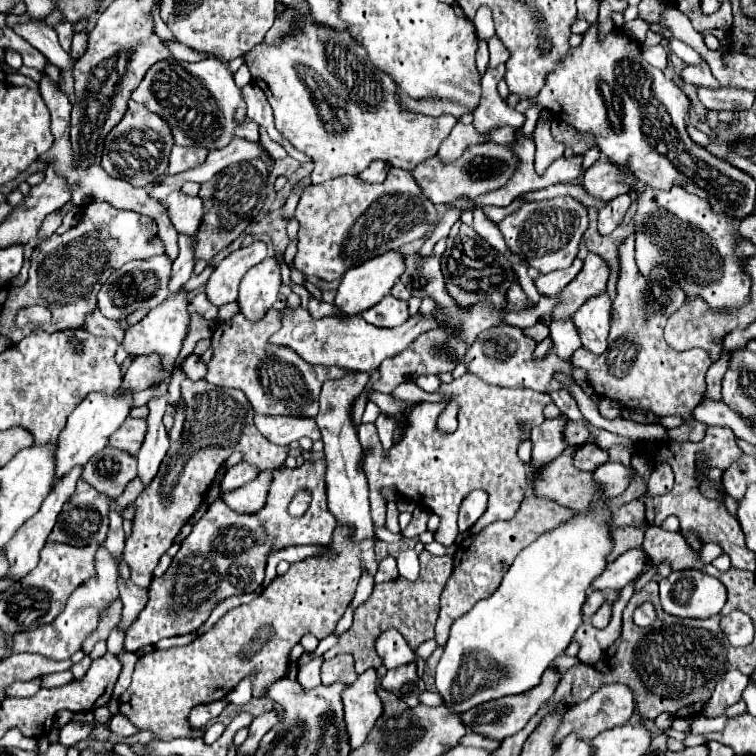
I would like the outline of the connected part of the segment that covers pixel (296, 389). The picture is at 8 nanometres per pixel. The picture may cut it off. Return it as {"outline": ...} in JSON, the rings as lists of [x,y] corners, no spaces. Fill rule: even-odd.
{"outline":[[[275,309],[265,313],[265,317],[259,321],[249,321],[237,313],[233,319],[217,323],[211,337],[211,347],[203,355],[209,365],[205,379],[221,387],[241,389],[259,415],[315,417],[323,383],[341,379],[349,371],[345,371],[345,367],[309,365],[293,349],[269,343],[269,337],[277,329],[281,329],[281,313]]]}

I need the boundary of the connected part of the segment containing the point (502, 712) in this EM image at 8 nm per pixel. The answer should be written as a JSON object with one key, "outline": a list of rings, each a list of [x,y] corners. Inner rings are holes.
{"outline":[[[547,669],[543,673],[543,679],[537,687],[525,691],[525,693],[519,693],[519,695],[509,695],[509,697],[501,697],[501,699],[495,699],[495,701],[489,701],[489,703],[483,703],[483,705],[477,705],[465,713],[459,713],[459,719],[463,721],[463,725],[467,725],[473,733],[479,733],[487,739],[497,739],[497,741],[503,741],[505,737],[521,731],[527,721],[539,711],[539,707],[543,703],[547,703],[547,699],[553,695],[557,683],[559,683],[559,673],[553,671],[553,669]]]}

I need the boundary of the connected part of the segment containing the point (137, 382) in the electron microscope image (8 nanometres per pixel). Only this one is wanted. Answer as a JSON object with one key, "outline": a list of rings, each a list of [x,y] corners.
{"outline":[[[151,353],[147,357],[137,357],[125,377],[123,377],[123,387],[131,387],[135,391],[143,391],[147,387],[151,387],[153,383],[157,383],[161,377],[165,375],[161,357],[157,353]]]}

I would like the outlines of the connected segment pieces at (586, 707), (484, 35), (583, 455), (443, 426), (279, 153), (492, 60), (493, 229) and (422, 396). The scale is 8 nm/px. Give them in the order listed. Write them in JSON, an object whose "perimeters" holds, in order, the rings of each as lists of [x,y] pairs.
{"perimeters":[[[[603,685],[601,689],[597,689],[589,699],[573,705],[573,709],[569,709],[569,713],[565,715],[565,721],[561,723],[561,729],[557,731],[557,739],[561,741],[561,737],[569,735],[571,731],[575,731],[581,739],[593,739],[597,737],[601,731],[625,725],[631,715],[635,713],[635,699],[633,699],[633,691],[627,685]]],[[[487,6],[480,7],[473,19],[477,36],[488,42],[495,35],[492,12]]],[[[585,443],[585,445],[577,447],[575,453],[573,453],[573,465],[575,465],[577,469],[589,471],[589,473],[591,473],[591,469],[595,469],[597,465],[607,463],[607,461],[609,461],[607,451],[603,451],[603,449],[597,447],[597,445],[591,445],[591,443]]],[[[445,409],[437,419],[437,429],[441,433],[453,433],[457,429],[457,415],[455,409]]],[[[260,128],[259,133],[260,142],[262,143],[263,147],[267,149],[268,153],[273,159],[283,159],[288,156],[284,147],[281,144],[272,141],[264,128]]],[[[493,37],[489,41],[489,55],[491,57],[489,57],[487,69],[493,69],[493,67],[497,67],[497,65],[501,65],[501,63],[505,63],[509,59],[509,51],[505,49],[505,45],[497,37]]],[[[475,209],[473,211],[473,229],[487,241],[487,243],[491,243],[497,251],[501,251],[501,253],[509,253],[509,247],[505,245],[505,239],[503,239],[503,235],[501,235],[501,231],[497,229],[497,223],[493,223],[485,213],[483,213],[483,209]]],[[[405,381],[393,391],[395,399],[419,403],[421,401],[437,402],[449,399],[447,395],[439,392],[427,393],[419,388],[414,381]]]]}

